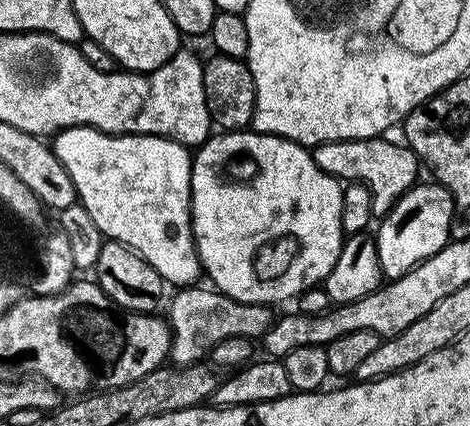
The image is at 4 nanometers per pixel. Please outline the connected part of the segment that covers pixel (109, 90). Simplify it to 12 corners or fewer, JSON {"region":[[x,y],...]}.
{"region":[[43,39],[47,99],[30,135],[95,127],[202,145],[203,63],[101,73]]}

